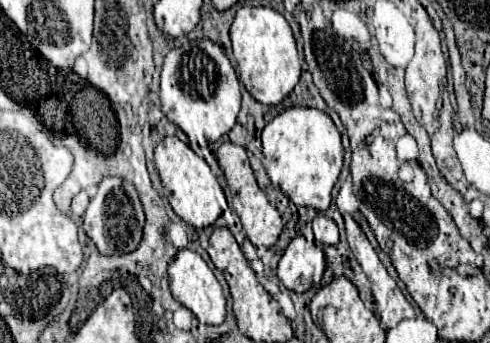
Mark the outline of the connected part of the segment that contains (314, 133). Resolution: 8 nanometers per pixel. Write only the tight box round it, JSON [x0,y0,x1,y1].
[262,107,344,211]

